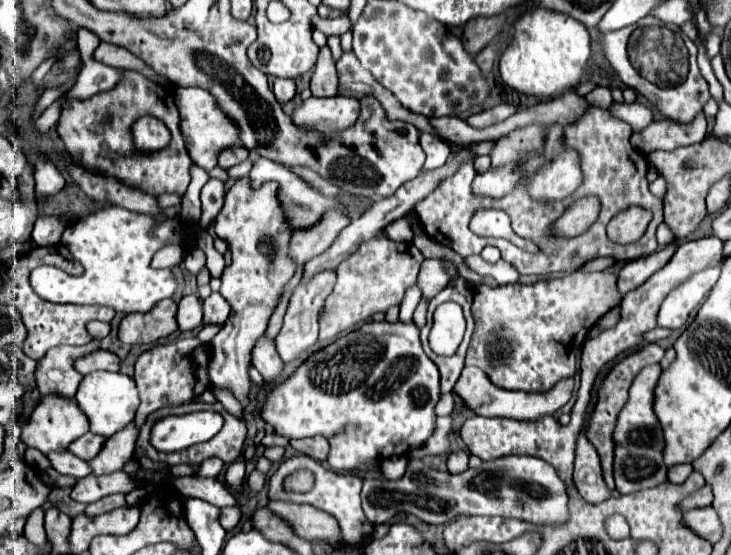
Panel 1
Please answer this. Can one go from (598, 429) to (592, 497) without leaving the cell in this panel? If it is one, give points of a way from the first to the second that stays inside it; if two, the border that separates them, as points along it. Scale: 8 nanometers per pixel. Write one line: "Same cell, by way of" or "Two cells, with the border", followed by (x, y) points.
Two cells, with the border (585, 433), (587, 439), (595, 446), (599, 454), (603, 477), (611, 490)

